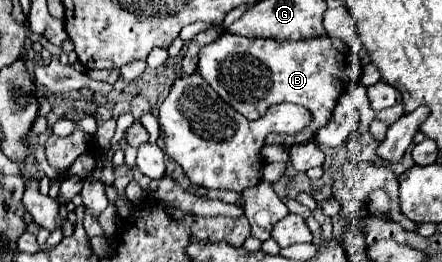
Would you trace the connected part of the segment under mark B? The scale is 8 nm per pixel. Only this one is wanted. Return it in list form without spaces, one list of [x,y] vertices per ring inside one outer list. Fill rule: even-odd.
[[[229,31],[221,33],[213,43],[199,51],[199,75],[215,89],[215,93],[239,111],[245,119],[259,119],[271,105],[297,103],[309,109],[311,125],[295,135],[271,133],[267,145],[285,145],[311,141],[319,127],[323,127],[335,109],[337,99],[347,89],[345,67],[351,57],[349,47],[341,39],[315,37],[301,41],[281,41],[267,37],[241,37]]]

